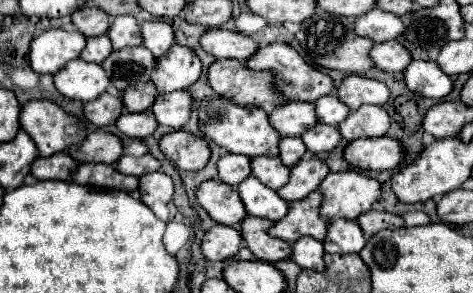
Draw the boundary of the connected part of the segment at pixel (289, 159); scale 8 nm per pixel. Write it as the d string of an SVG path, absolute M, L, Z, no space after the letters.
M283 137L279 143L279 157L287 167L293 167L297 161L301 161L301 157L307 153L305 143L301 141L301 137Z

